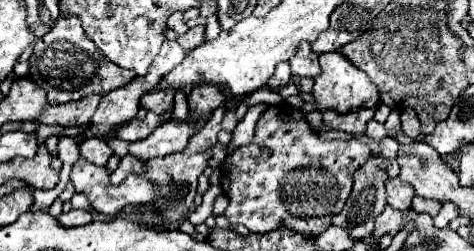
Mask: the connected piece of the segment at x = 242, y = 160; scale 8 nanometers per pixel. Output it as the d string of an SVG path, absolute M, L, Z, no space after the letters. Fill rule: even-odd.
M290 104L268 106L256 124L256 132L250 144L240 146L232 152L230 162L226 160L220 176L220 184L230 204L224 212L228 222L242 224L250 232L272 232L278 228L288 228L300 234L322 234L332 218L342 210L344 202L352 190L352 174L360 162L368 156L368 146L358 138L350 140L320 140L320 136L306 122L306 114Z

